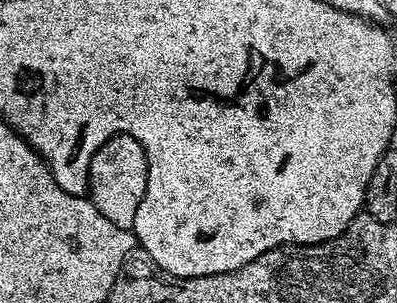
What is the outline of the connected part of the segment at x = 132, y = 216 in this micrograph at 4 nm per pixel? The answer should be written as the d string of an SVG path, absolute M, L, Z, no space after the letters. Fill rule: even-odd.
M111 135L90 159L88 196L94 207L103 217L113 222L113 225L132 230L135 226L137 210L144 200L147 188L147 151L140 145L138 136Z

